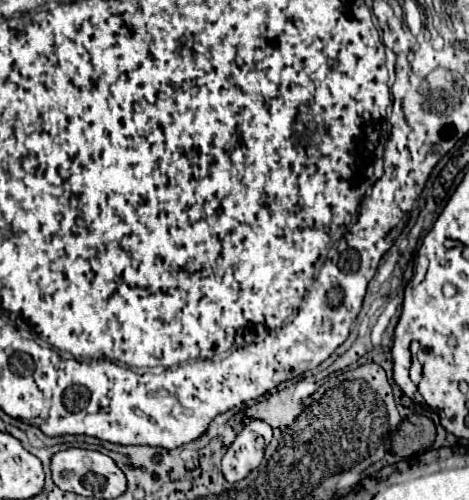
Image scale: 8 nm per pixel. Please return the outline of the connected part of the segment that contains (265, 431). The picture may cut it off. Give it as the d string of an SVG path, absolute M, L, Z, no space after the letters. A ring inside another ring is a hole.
M263 420L249 422L223 456L223 476L227 482L243 480L263 462L263 452L271 442L271 426Z

